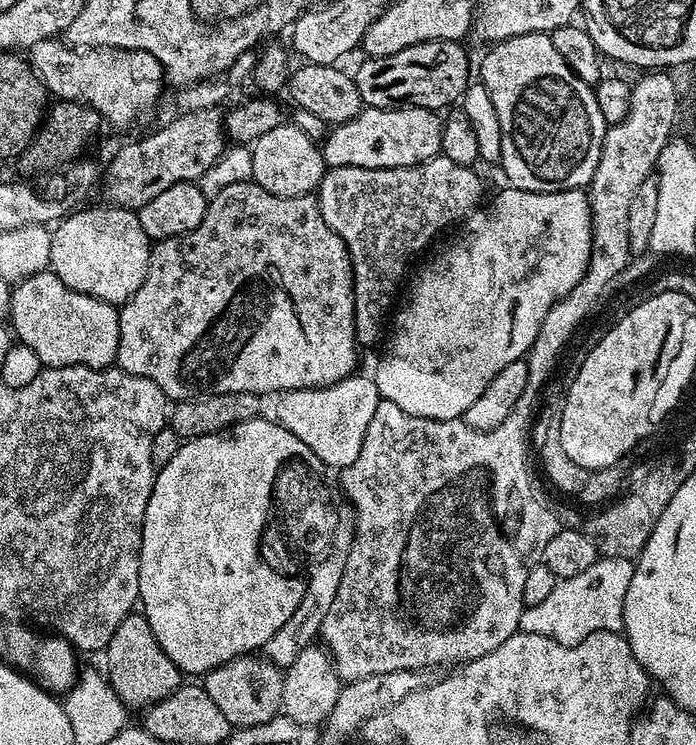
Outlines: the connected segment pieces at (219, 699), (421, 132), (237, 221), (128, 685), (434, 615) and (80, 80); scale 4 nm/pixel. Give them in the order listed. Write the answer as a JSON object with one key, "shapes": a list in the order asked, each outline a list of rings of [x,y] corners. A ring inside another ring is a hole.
{"shapes":[[[[260,654],[235,656],[232,660],[219,664],[217,668],[203,673],[202,676],[202,686],[206,694],[214,698],[218,710],[222,710],[222,714],[226,714],[226,718],[236,728],[258,726],[281,715],[284,706],[283,685],[284,672]]],[[[365,107],[353,120],[335,125],[324,136],[322,149],[328,168],[401,168],[441,155],[442,120],[426,108]]],[[[253,182],[226,186],[217,196],[209,199],[206,218],[184,236],[155,241],[151,245],[148,269],[137,292],[119,309],[120,337],[115,363],[132,376],[150,378],[164,391],[169,401],[177,402],[204,396],[205,393],[226,394],[248,391],[259,394],[281,394],[296,388],[322,388],[336,384],[353,375],[356,368],[356,298],[352,284],[352,258],[344,239],[330,228],[320,213],[315,195],[279,197]]],[[[130,614],[118,622],[106,649],[106,679],[128,710],[147,710],[162,698],[174,694],[182,683],[180,668],[158,646],[158,638],[150,630],[150,622],[142,614]]],[[[381,399],[374,418],[366,429],[358,458],[338,472],[340,484],[348,495],[345,496],[347,503],[356,509],[356,533],[350,548],[350,558],[346,558],[346,570],[342,570],[342,583],[338,586],[338,594],[334,594],[334,603],[330,605],[330,614],[326,614],[326,622],[322,622],[319,639],[332,657],[341,681],[366,678],[370,674],[386,674],[390,670],[436,670],[439,669],[439,664],[463,666],[469,660],[482,658],[482,654],[498,650],[498,646],[502,646],[506,638],[520,631],[520,619],[526,607],[522,598],[522,589],[526,587],[526,574],[530,574],[533,564],[543,561],[550,538],[554,538],[554,534],[562,527],[562,521],[548,505],[539,482],[532,480],[534,456],[533,453],[532,456],[528,453],[528,439],[532,436],[532,419],[536,416],[536,408],[528,403],[532,402],[514,402],[514,410],[510,410],[510,414],[506,414],[506,418],[502,418],[498,426],[483,432],[478,428],[471,428],[463,418],[435,420],[406,414],[402,406]]],[[[53,38],[38,42],[30,49],[31,69],[45,91],[59,101],[79,102],[93,109],[101,119],[118,128],[132,125],[140,116],[150,111],[164,87],[163,68],[153,55],[145,51],[128,49],[77,49],[66,45],[61,39]]]]}

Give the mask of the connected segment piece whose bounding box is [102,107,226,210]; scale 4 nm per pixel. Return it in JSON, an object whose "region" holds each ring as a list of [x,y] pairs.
{"region":[[[219,107],[183,111],[152,134],[124,145],[102,176],[109,205],[138,210],[150,198],[180,183],[195,183],[226,150],[225,117]]]}

